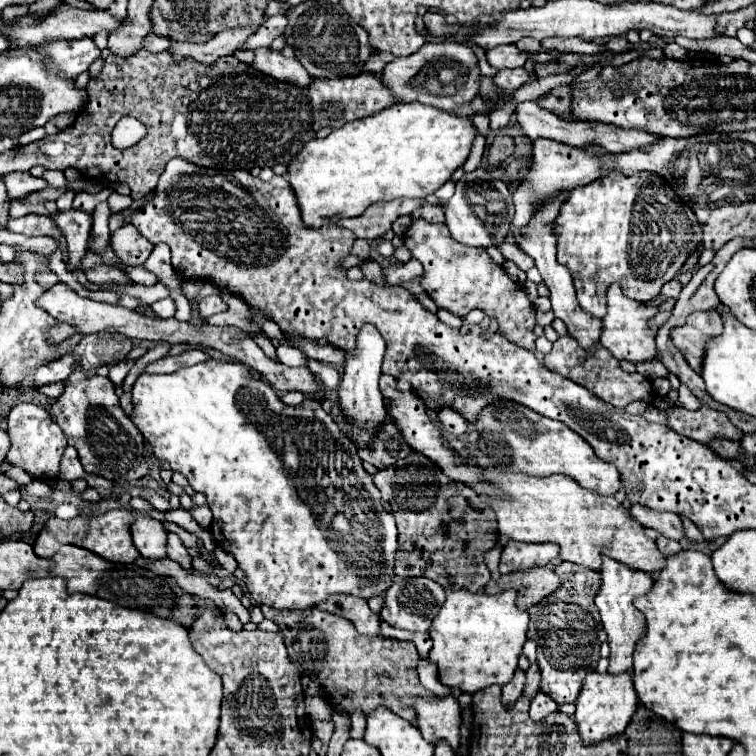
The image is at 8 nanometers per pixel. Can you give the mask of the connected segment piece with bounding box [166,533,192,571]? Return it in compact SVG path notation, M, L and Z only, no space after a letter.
M168 533L168 537L166 537L166 551L168 551L168 557L170 557L170 559L178 561L184 569L192 571L192 567L190 567L192 557L188 555L186 547L182 545L182 541L178 539L178 535L176 535L176 533Z

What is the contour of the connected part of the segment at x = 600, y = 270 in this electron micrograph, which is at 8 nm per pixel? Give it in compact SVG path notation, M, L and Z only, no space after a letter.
M612 169L606 177L572 189L568 201L564 201L560 207L552 229L558 237L558 261L572 271L578 303L584 313L590 313L592 317L606 315L604 297L608 285L612 283L620 283L624 295L630 299L652 301L656 295L660 295L662 285L674 279L686 259L700 249L702 243L702 227L698 225L696 215L674 193L674 189L666 187L666 181L662 181L658 173L646 171L626 177L624 173Z

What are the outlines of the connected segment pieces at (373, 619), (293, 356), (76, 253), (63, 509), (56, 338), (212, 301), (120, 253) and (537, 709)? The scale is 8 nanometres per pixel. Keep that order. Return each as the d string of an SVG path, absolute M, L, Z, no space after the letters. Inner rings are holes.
M332 595L318 605L318 609L326 609L328 613L340 615L354 623L358 633L362 635L380 635L380 617L368 607L368 601L354 595Z
M278 345L278 361L290 367L300 367L308 363L308 357L298 349L298 347L286 347L286 345Z
M70 209L70 211L58 211L54 213L56 225L62 229L68 241L70 251L70 269L78 269L80 259L86 253L86 243L92 229L92 213Z
M68 503L59 505L55 510L55 516L64 520L73 519L78 515L79 515L78 509L72 504L68 504Z
M58 323L58 325L50 331L50 339L52 339L54 343L60 343L60 341L72 337L74 333L76 333L76 331L74 331L70 325L62 325L62 323Z
M216 293L204 297L198 307L200 307L200 315L202 315L202 317L210 317L210 315L214 315L214 313L220 313L220 311L226 311L226 309L228 309L228 305L226 305L226 303L222 305L222 297L216 295Z
M126 223L120 229L116 229L112 233L110 245L116 253L116 257L124 263L124 265L144 265L144 261L150 257L154 245L150 241L146 241L146 237L142 237L134 225Z
M538 691L530 703L530 717L534 721L542 721L546 715L550 715L556 709L558 709L558 703L554 703L554 699L548 697L546 693Z

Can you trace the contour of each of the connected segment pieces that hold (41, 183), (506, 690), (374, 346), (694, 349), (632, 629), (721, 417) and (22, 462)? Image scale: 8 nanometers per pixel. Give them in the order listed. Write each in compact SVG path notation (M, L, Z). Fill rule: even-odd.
M8 173L6 177L2 177L6 183L6 191L10 199L16 197L24 197L32 191L38 189L46 189L46 179L44 177L34 177L30 173Z
M516 669L512 681L506 683L506 685L502 685L502 703L504 703L506 707L512 707L512 705L516 703L516 699L522 695L524 681L526 681L524 671L522 671L522 669Z
M362 325L358 337L356 337L356 347L352 351L346 351L344 359L344 375L342 383L338 389L340 395L340 407L346 417L354 423L354 437L358 445L366 445L372 439L372 433L376 427L386 419L386 407L384 407L384 397L378 389L378 379L382 375L382 359L386 353L386 341L378 333L374 325Z
M716 311L690 313L682 327L670 329L670 339L682 351L688 365L694 371L700 371L702 365L702 345L706 339L722 333L722 319Z
M610 557L602 559L602 569L600 569L600 589L596 593L596 607L602 617L602 625L608 633L608 643L610 643L610 673L622 673L632 669L632 653L642 637L644 629L644 617L642 613L634 607L634 599L640 595L646 595L652 589L652 575L630 569L628 565L622 565L620 561L614 561Z
M702 401L696 411L672 405L664 409L664 413L666 413L666 425L670 429L700 443L710 443L716 437L730 441L740 441L744 437L744 433L728 419L726 413L712 409Z
M32 403L16 405L8 415L8 435L10 435L10 451L6 461L10 465L22 467L34 479L58 479L60 477L60 461L66 449L66 435L60 425L50 417L50 413Z

